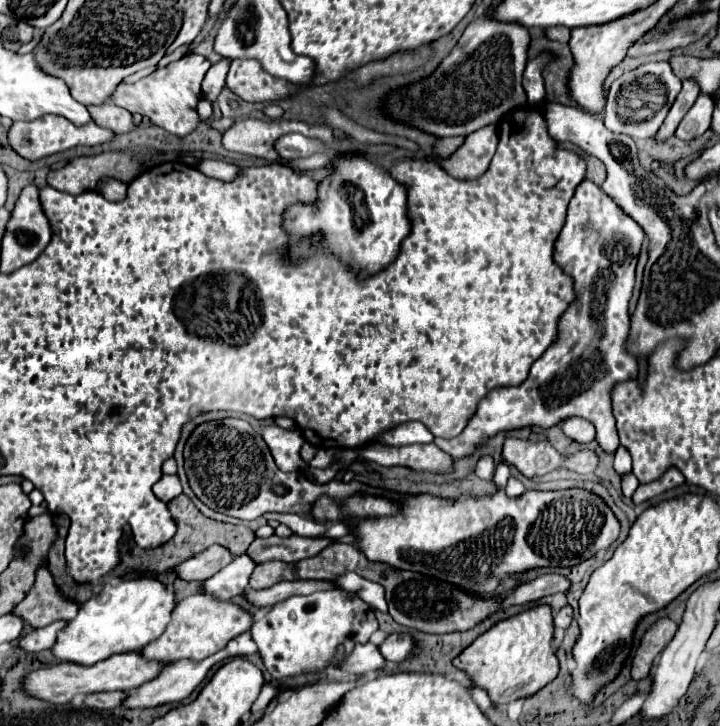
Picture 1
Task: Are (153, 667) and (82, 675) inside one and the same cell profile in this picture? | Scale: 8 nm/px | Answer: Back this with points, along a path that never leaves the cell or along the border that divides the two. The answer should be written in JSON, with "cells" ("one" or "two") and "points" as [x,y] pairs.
{"cells":"one","points":[[133,681]]}

